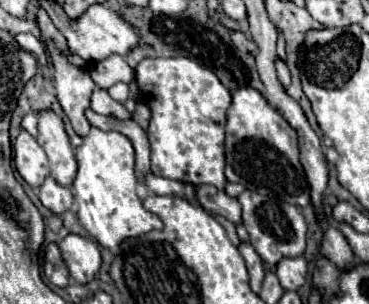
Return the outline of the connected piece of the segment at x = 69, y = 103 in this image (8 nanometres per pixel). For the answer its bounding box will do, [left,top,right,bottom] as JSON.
[46,42,98,136]

